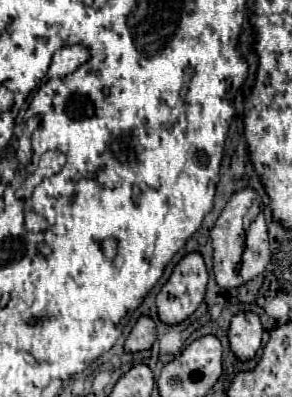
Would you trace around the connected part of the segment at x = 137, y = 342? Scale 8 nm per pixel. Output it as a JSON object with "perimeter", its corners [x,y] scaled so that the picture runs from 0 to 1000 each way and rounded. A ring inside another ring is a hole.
{"perimeter":[[[483,798],[428,859],[428,884],[469,889],[469,884],[517,879],[524,859],[531,859],[531,814],[510,798]]]}

